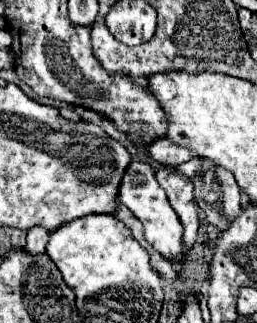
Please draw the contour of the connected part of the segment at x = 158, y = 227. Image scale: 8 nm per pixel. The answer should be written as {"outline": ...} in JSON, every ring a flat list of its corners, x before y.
{"outline":[[132,160,128,170,124,172,124,178,122,178,122,186,120,186,120,196,118,200,128,206,132,210,132,214,144,224,144,232,146,232,146,240,168,260,174,260,174,262,180,262,180,246,182,246,182,234,184,234,184,228,180,226,180,220,178,220,178,214,172,210,168,198,166,198,166,192,160,188,160,184,156,182,156,176,154,176,154,170,140,162,140,160]]}

